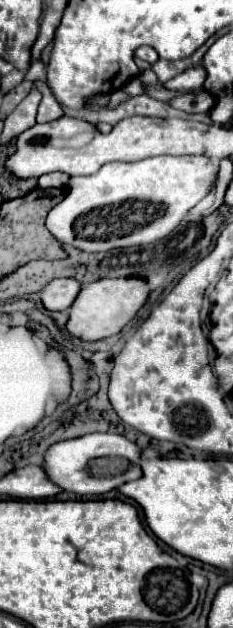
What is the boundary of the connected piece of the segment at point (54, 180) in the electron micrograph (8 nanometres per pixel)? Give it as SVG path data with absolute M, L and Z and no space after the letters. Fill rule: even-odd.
M47 173L43 177L39 177L39 187L41 189L49 189L49 187L65 187L69 181L69 177L65 173Z

